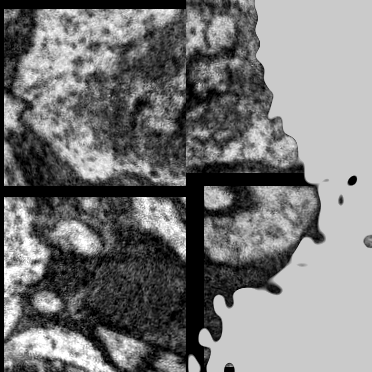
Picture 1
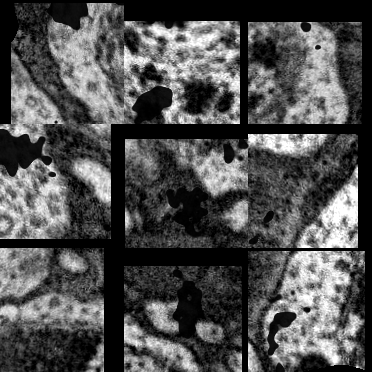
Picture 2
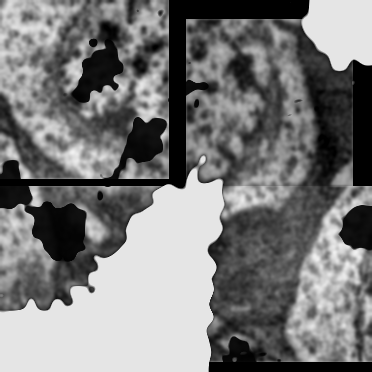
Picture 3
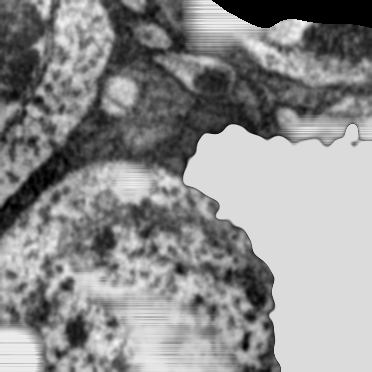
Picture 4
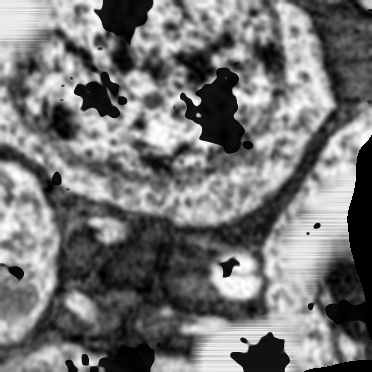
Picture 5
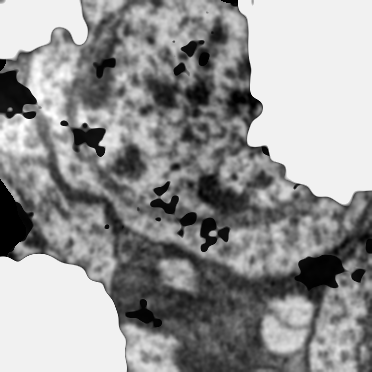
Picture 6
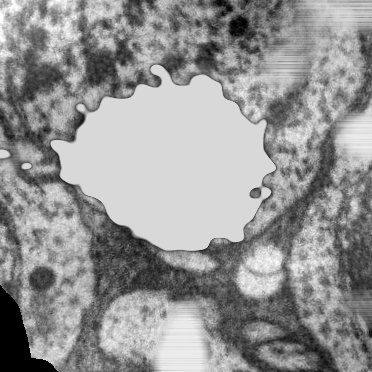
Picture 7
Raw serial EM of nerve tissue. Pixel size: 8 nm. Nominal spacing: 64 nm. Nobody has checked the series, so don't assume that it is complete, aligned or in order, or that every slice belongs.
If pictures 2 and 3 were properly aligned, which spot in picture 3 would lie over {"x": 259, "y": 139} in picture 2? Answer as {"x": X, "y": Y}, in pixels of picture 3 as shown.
{"x": 246, "y": 181}

